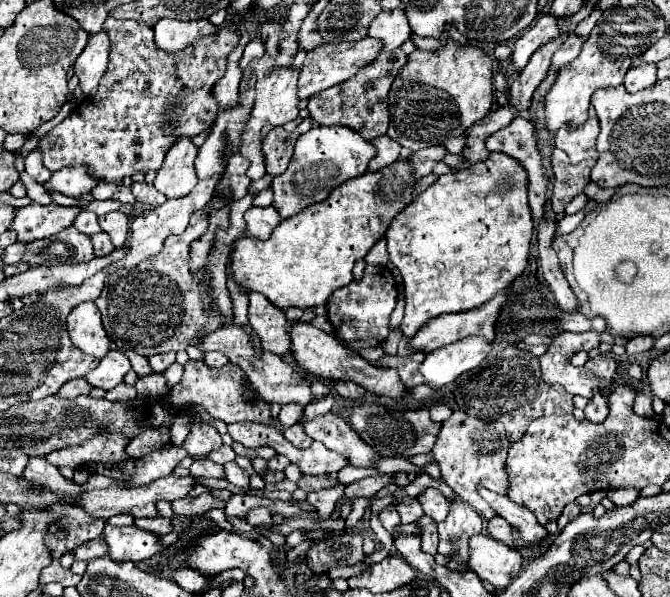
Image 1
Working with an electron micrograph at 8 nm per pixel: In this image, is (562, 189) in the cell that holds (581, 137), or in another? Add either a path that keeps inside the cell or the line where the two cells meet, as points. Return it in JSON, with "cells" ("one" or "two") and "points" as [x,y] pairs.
{"cells":"two","points":[[556,148],[565,151],[566,156],[569,156],[573,165],[587,159],[596,160]]}

